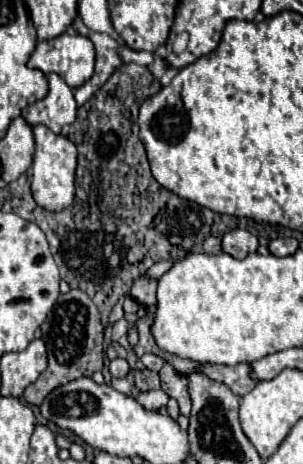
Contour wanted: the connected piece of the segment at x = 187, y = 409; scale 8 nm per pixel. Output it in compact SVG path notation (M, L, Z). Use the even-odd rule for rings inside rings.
M169 363L163 365L159 375L161 375L161 389L167 395L171 395L173 399L177 399L179 407L181 407L181 415L189 417L189 413L191 413L191 399L187 395L187 377L181 375L179 371L175 371Z

